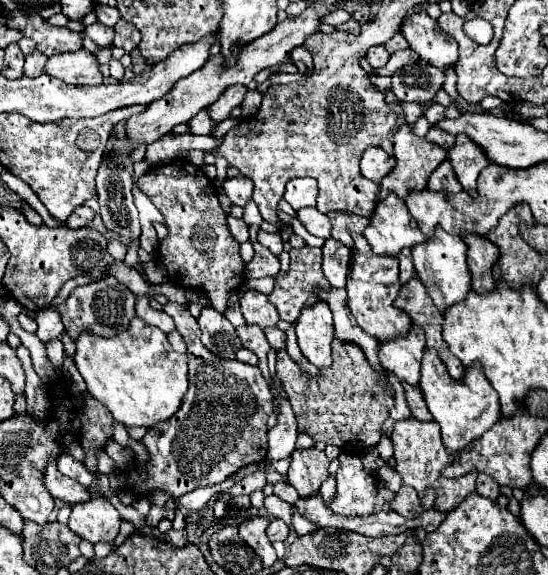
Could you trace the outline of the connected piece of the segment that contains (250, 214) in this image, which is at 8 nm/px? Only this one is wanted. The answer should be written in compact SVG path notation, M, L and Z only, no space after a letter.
M248 203L248 205L250 207L244 209L244 223L246 225L260 225L262 223L262 215L260 215L256 203Z

